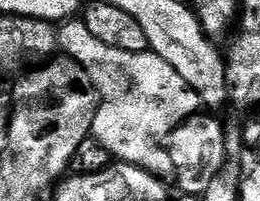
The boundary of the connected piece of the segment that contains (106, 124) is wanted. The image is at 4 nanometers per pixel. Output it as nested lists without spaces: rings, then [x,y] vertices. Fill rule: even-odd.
[[[70,18],[57,28],[57,43],[60,51],[68,59],[79,62],[79,66],[87,70],[93,85],[97,87],[99,101],[93,118],[92,139],[107,146],[110,157],[116,158],[120,163],[133,164],[164,182],[168,181],[173,176],[173,167],[167,141],[169,135],[188,116],[198,115],[202,102],[195,90],[187,86],[184,78],[175,71],[175,66],[163,62],[163,58],[159,58],[152,50],[128,52],[116,49],[114,45],[108,45],[95,38],[81,18]]]

